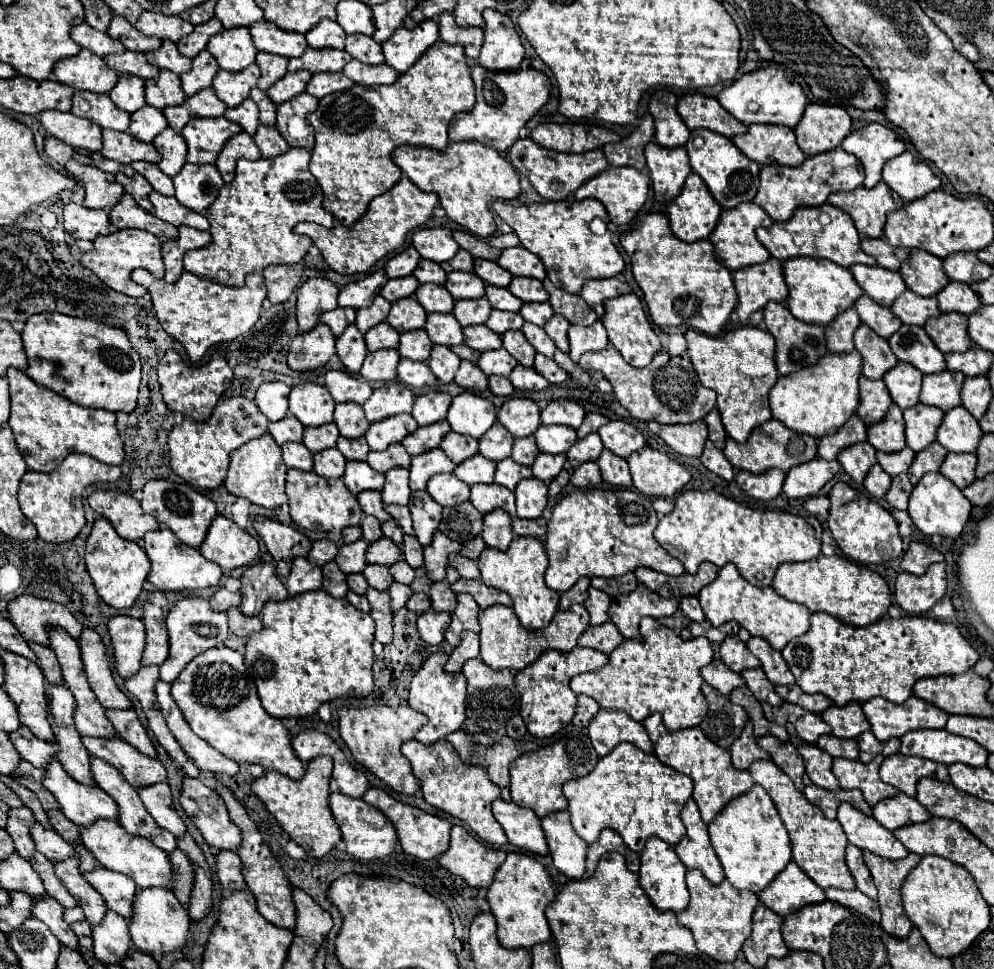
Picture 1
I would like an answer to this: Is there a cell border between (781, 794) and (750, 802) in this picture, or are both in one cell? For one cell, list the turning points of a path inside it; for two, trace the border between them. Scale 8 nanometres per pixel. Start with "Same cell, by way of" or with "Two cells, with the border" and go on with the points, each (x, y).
Two cells, with the border (756, 784), (763, 787), (771, 796), (787, 828), (792, 845), (792, 862)

